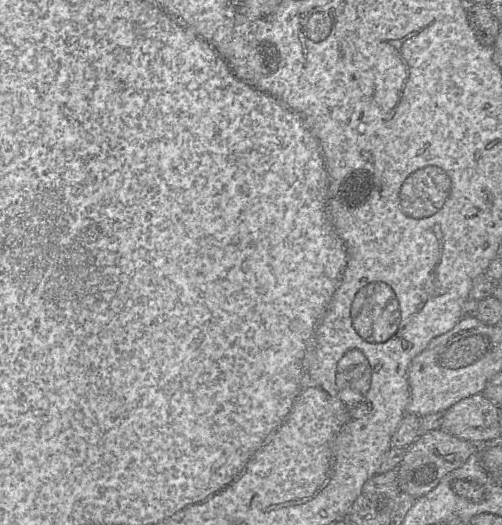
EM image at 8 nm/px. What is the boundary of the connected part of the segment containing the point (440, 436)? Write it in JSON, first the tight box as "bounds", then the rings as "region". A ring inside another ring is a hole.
{"bounds":[397,428,481,499],"region":[[[441,428],[421,433],[414,442],[406,448],[403,459],[397,466],[400,489],[418,499],[431,490],[449,472],[462,466],[473,454],[479,452],[481,445],[457,438]]]}

